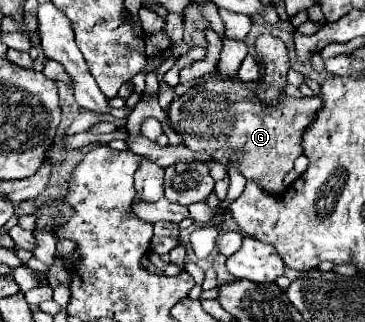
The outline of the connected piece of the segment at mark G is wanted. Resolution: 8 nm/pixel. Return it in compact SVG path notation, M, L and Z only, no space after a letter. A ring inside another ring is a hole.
M211 77L195 87L191 87L187 93L175 97L167 109L167 119L187 149L191 149L195 153L205 151L205 153L213 155L221 165L227 165L227 161L231 161L231 157L237 155L239 171L247 181L255 181L261 189L265 189L265 193L283 193L287 187L283 183L283 179L293 169L293 161L301 155L301 133L303 133L305 125L309 125L309 121L313 121L317 109L321 107L321 99L317 95L295 99L295 97L283 93L283 95L279 95L277 105L265 103L265 113L263 113L261 99L257 95L257 85L259 83L253 83L253 81L245 83L239 79L227 81L227 79Z

